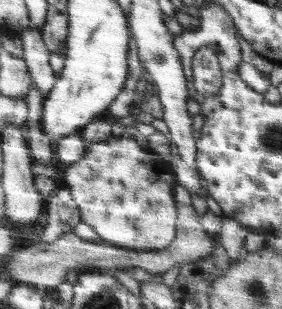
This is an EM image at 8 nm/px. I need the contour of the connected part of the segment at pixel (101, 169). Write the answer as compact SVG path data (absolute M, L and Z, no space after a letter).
M127 133L117 137L112 135L105 142L85 147L86 152L77 163L62 167L62 176L70 189L73 202L79 209L82 221L93 228L101 241L120 248L157 251L169 246L176 238L175 233L178 233L175 231L175 219L178 219L178 215L175 213L177 201L173 201L176 175L169 171L167 161L157 153L149 151L149 148L139 147L135 137Z

